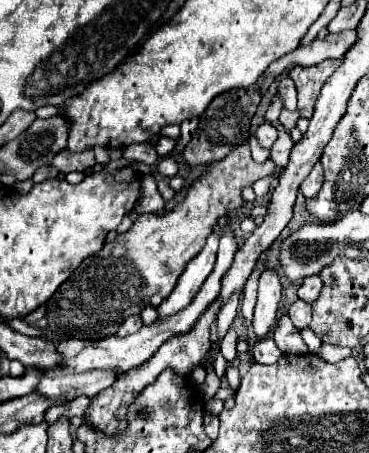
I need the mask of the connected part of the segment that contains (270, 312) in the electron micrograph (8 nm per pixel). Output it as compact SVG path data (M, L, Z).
M265 270L259 278L259 296L253 314L253 332L259 340L263 340L267 332L275 326L279 300L281 300L281 280L275 272Z

